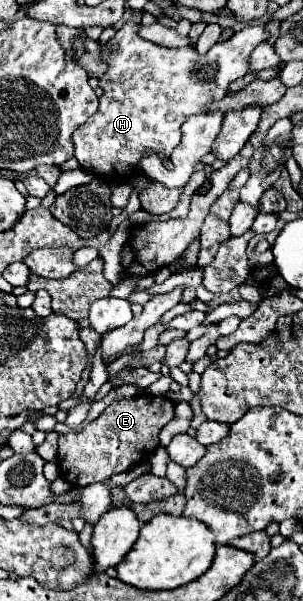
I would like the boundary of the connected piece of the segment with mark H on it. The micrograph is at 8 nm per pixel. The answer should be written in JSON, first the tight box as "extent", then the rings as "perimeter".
{"extent":[74,21,268,181],"perimeter":[[[126,21],[116,35],[106,43],[106,49],[102,51],[102,61],[108,65],[108,71],[100,77],[100,87],[104,89],[104,95],[100,97],[98,111],[74,131],[74,157],[78,159],[80,167],[104,181],[124,181],[132,177],[132,173],[140,167],[140,161],[144,157],[150,157],[154,153],[162,153],[162,163],[170,159],[170,151],[180,143],[182,137],[182,123],[188,119],[188,115],[194,113],[206,113],[210,111],[210,103],[222,101],[230,93],[230,83],[244,77],[248,73],[248,55],[250,51],[266,41],[268,33],[258,27],[250,25],[248,29],[242,29],[234,33],[228,41],[214,45],[206,55],[198,55],[196,47],[162,47],[152,41],[146,41],[138,35],[142,23]]]}

